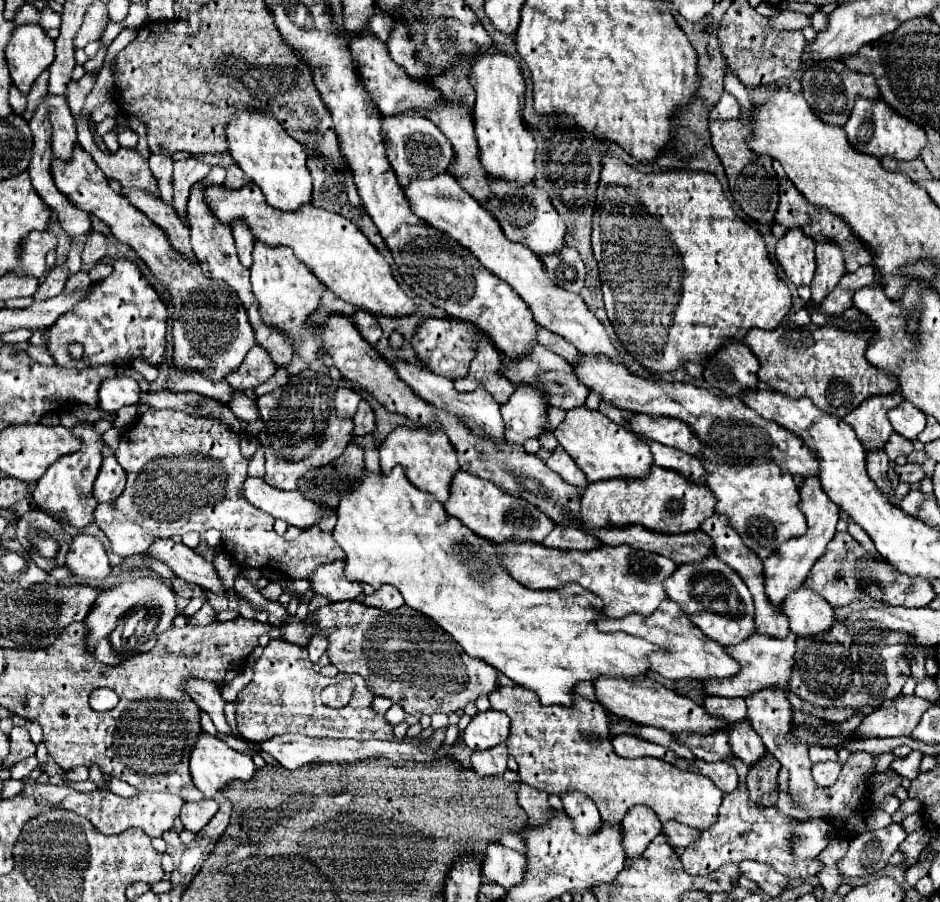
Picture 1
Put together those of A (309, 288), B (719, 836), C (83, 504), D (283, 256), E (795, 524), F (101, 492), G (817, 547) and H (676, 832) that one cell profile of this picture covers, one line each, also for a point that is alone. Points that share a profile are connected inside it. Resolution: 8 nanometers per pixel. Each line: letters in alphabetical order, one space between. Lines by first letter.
A D
B
C
E
F
G
H

